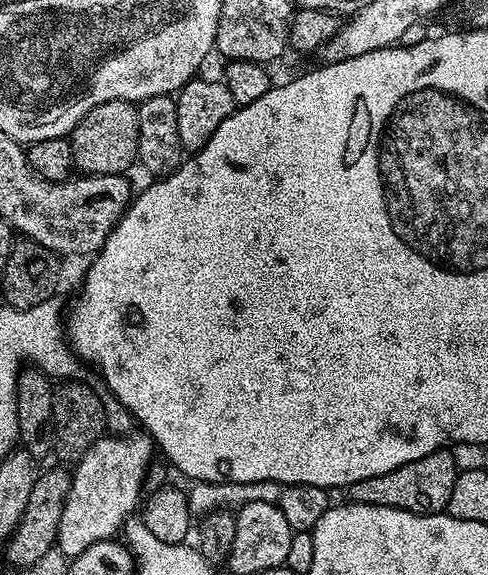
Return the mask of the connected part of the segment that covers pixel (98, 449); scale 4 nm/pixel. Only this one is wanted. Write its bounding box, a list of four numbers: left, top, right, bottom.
[55,432,157,558]

